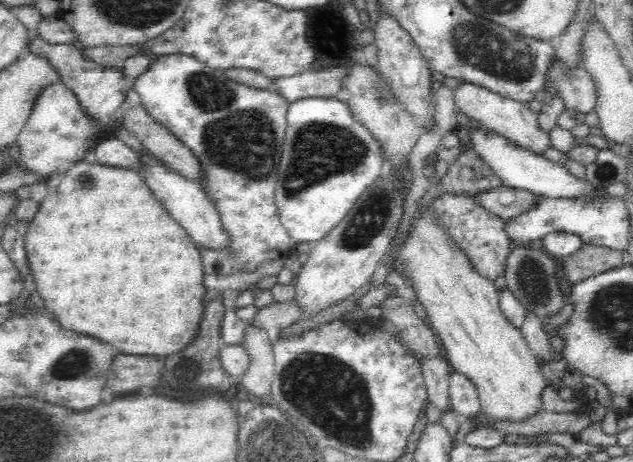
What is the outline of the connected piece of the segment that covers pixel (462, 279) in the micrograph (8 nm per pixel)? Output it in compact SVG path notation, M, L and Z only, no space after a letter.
M431 206L412 220L410 233L400 246L393 268L403 269L412 277L417 286L417 298L427 314L426 321L431 324L443 345L444 356L451 363L452 370L462 373L478 392L481 404L481 418L471 420L461 418L459 430L452 436L452 444L463 444L463 438L478 427L497 425L498 423L525 423L539 414L545 413L541 396L545 386L542 364L530 351L522 332L513 326L500 309L498 291L493 281L483 278L474 271L469 259L456 247L444 230L434 222Z

